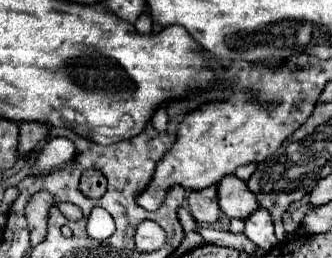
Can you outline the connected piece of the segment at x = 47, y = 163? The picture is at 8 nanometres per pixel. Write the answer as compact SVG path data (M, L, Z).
M56 137L56 139L48 141L44 151L38 155L38 159L34 163L34 175L44 175L54 167L64 165L66 161L72 161L72 157L74 157L72 141L68 141L64 137Z

